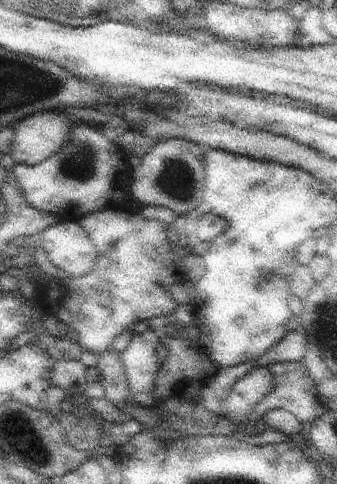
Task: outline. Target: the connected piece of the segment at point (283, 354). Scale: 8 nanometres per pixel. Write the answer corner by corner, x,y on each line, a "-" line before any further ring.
301,330
288,332
270,351
261,355
249,367
254,365
267,366
272,362
302,362
306,355
307,337

